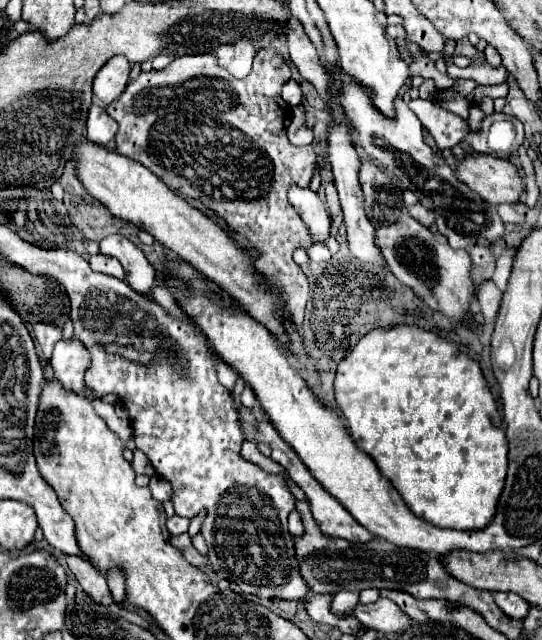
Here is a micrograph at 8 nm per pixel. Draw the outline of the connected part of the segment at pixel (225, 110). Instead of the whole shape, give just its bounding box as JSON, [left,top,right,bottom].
[108,47,318,327]

